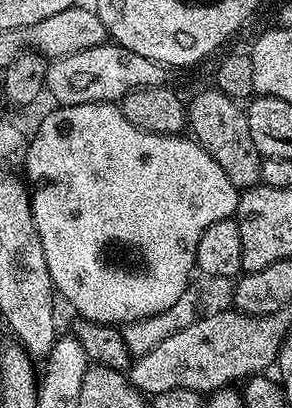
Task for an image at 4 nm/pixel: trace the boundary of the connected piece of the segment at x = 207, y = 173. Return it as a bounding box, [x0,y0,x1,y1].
[24,102,240,327]

